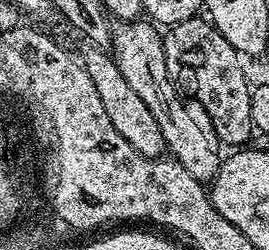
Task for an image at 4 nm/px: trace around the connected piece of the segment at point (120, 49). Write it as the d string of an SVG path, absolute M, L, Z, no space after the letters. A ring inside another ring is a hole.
M123 21L118 26L112 30L110 50L122 76L153 113L170 158L185 165L185 170L193 173L200 183L210 184L219 171L221 144L213 129L213 121L209 121L209 113L205 113L205 105L184 97L173 82L165 65L163 35L156 24L150 21Z

